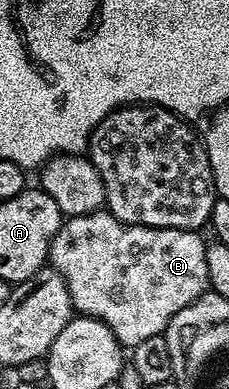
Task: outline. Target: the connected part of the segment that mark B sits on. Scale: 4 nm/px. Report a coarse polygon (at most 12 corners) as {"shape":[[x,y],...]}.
{"shape":[[68,216],[49,264],[120,344],[208,291],[198,231]]}

